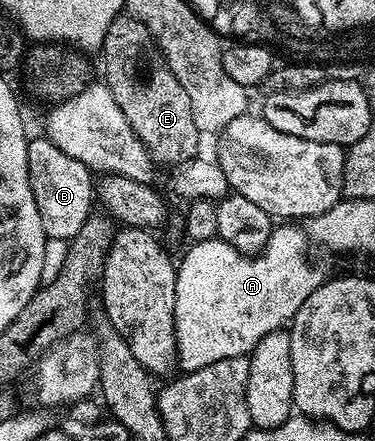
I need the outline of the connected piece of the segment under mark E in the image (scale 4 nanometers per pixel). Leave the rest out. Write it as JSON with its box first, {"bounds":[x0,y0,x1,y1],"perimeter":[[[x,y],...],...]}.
{"bounds":[99,18,199,163],"perimeter":[[[117,18],[117,26],[111,24],[113,30],[107,28],[107,36],[99,51],[100,57],[105,57],[103,82],[109,87],[111,96],[115,96],[115,104],[123,108],[123,116],[127,116],[127,124],[131,124],[135,136],[143,140],[158,163],[186,162],[199,154],[199,133],[191,116],[190,99],[175,78],[175,72],[165,62],[151,32],[147,27],[141,30],[143,23],[137,26],[139,21],[132,18],[129,22],[120,22]]]}

